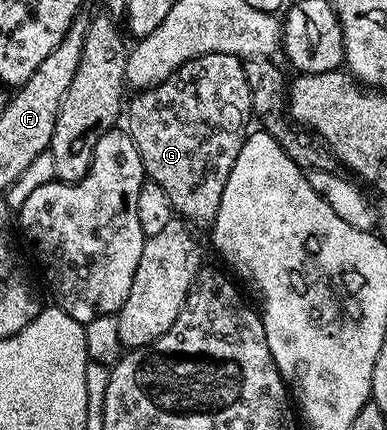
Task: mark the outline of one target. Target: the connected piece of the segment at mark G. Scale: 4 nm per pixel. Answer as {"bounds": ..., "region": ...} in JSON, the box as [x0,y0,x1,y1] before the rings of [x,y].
{"bounds":[128,52,252,229],"region":[[[223,52],[197,56],[169,76],[163,84],[141,89],[135,96],[138,97],[128,104],[128,131],[138,147],[143,173],[164,189],[164,194],[168,194],[171,206],[181,219],[195,229],[209,229],[220,210],[220,198],[232,166],[246,141],[246,123],[252,120],[250,87],[243,61]]]}

